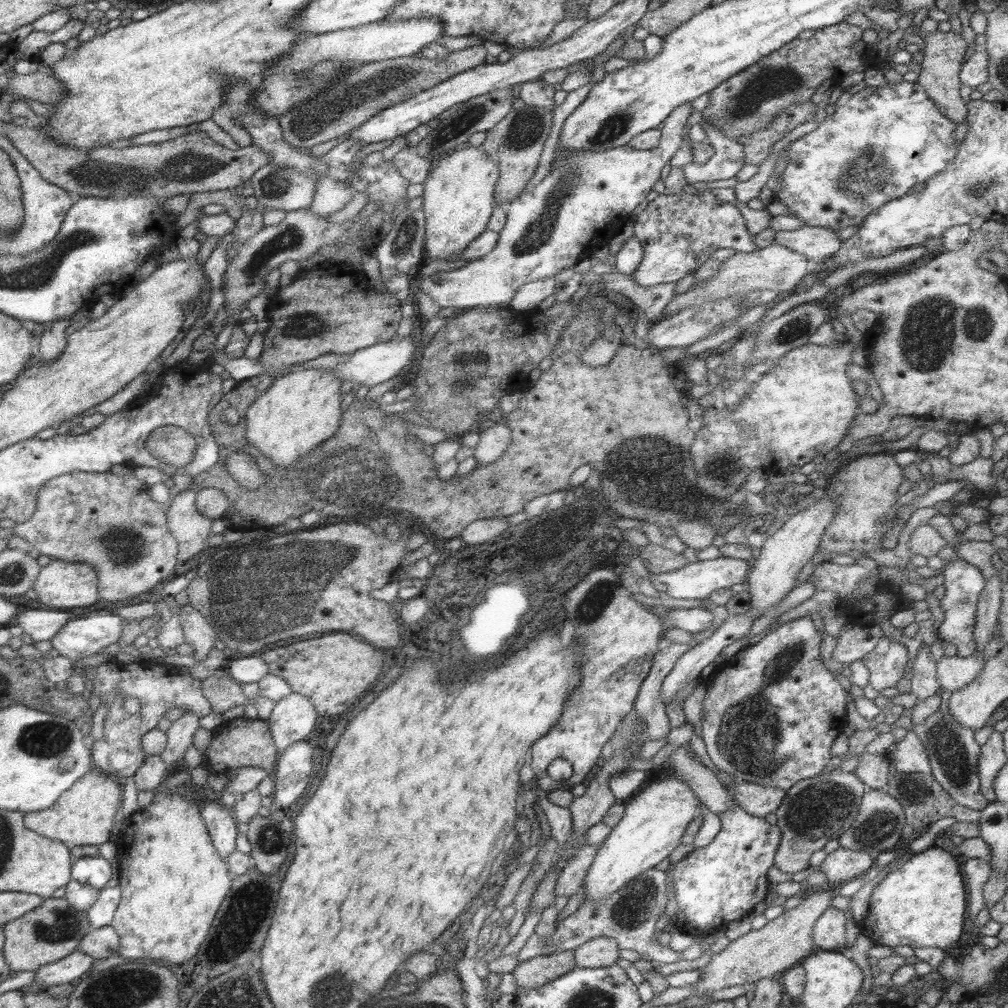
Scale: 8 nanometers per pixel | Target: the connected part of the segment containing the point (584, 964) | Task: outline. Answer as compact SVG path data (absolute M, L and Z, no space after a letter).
M595 937L580 944L574 951L577 968L605 968L613 965L618 955L618 944L609 937Z

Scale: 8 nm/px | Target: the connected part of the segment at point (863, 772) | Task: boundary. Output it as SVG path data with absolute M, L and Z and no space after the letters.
M866 752L856 756L857 767L854 773L862 780L867 789L884 789L889 772L889 756L873 755Z

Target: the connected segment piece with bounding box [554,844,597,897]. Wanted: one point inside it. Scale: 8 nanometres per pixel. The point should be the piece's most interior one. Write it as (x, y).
(569, 879)

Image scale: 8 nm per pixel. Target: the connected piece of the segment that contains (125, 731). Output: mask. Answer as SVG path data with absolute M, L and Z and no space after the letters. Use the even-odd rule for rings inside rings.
M106 657L104 662L96 666L85 665L82 668L85 679L89 679L93 685L91 690L91 697L98 696L101 701L100 705L107 706L107 716L104 717L103 737L98 742L92 744L91 756L95 769L109 774L117 780L124 777L131 776L142 763L145 758L143 751L141 751L141 736L149 730L153 730L157 726L157 722L161 720L165 712L170 708L182 708L183 711L193 713L195 717L204 717L212 712L209 702L202 696L200 681L195 680L190 675L181 676L179 674L179 667L172 665L155 665L138 664L137 660L128 664L120 663L111 657ZM131 696L136 698L139 702L139 713L135 715L127 715L123 711L123 698Z

